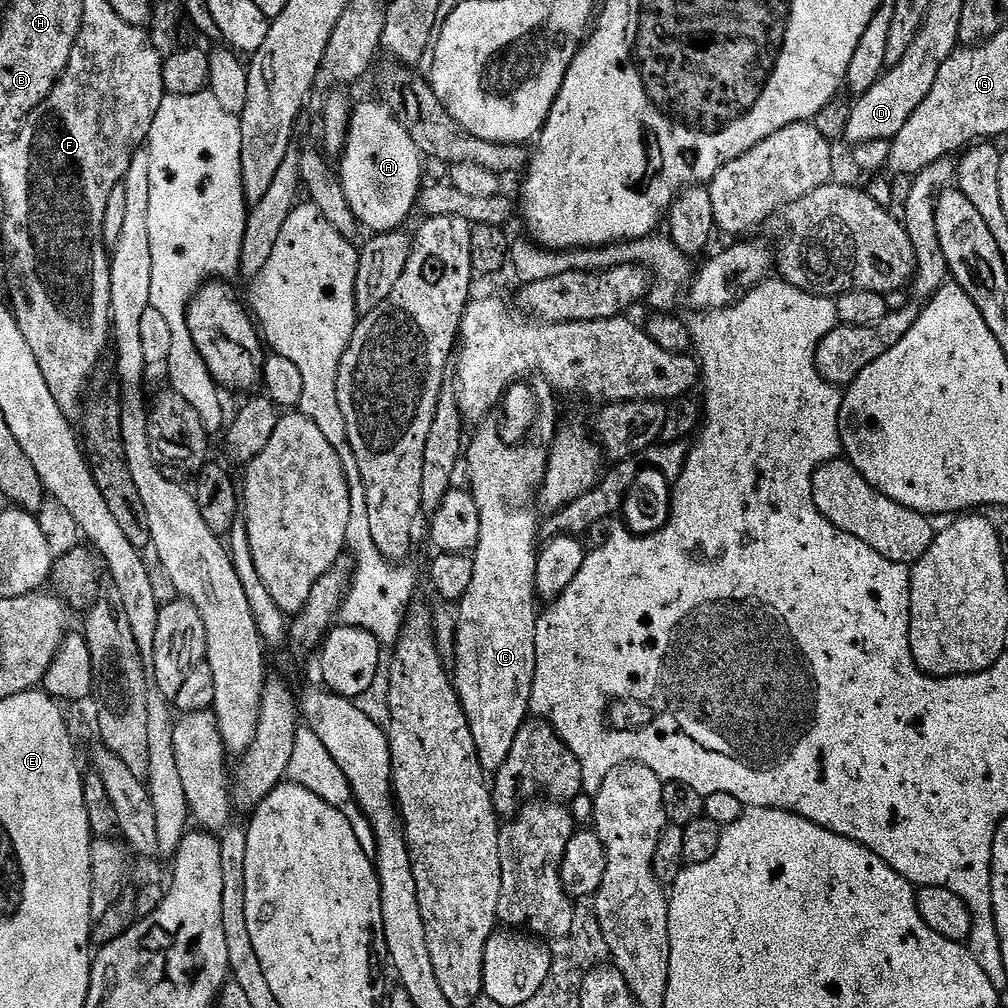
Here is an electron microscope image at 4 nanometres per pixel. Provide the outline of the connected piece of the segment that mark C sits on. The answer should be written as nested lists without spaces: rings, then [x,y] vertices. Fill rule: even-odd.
[[[527,438],[514,445],[506,445],[499,439],[472,440],[466,444],[466,460],[468,456],[468,480],[472,498],[480,511],[480,525],[478,526],[478,542],[471,553],[474,562],[474,578],[470,582],[470,590],[458,602],[460,613],[454,616],[456,627],[456,638],[454,654],[456,654],[456,672],[454,668],[454,683],[456,693],[460,696],[460,704],[464,708],[466,718],[470,722],[470,734],[474,734],[474,746],[478,750],[478,762],[484,767],[485,773],[494,774],[506,762],[506,754],[510,754],[510,746],[514,746],[514,734],[518,734],[524,721],[530,716],[530,694],[534,682],[534,666],[536,665],[536,651],[534,650],[534,634],[536,633],[536,622],[538,619],[538,597],[536,594],[536,558],[538,555],[538,516],[535,516],[528,507],[534,504],[534,497],[541,487],[544,472],[548,469],[548,454],[550,451],[549,441],[533,440]]]

